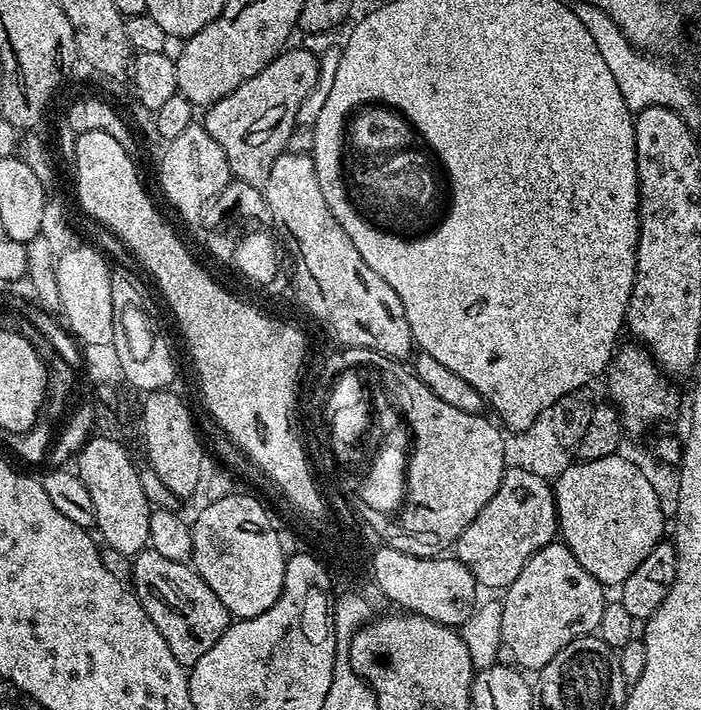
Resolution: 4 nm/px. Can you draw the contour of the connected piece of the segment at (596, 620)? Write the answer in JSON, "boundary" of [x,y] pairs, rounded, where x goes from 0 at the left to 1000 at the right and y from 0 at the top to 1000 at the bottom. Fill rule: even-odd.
{"boundary":[[[789,763],[773,769],[773,775],[763,777],[750,792],[750,797],[745,797],[739,814],[733,814],[733,820],[718,835],[718,911],[723,917],[725,913],[730,917],[732,927],[738,930],[735,934],[743,942],[769,944],[776,941],[779,932],[785,932],[785,927],[790,927],[790,921],[796,921],[796,915],[802,915],[802,910],[819,904],[819,899],[843,896],[854,886],[859,876],[859,859],[864,849],[862,834],[864,834],[863,824],[850,818],[847,808],[842,808],[830,797],[830,792],[825,792],[825,786],[819,786],[816,776],[803,763]]]}

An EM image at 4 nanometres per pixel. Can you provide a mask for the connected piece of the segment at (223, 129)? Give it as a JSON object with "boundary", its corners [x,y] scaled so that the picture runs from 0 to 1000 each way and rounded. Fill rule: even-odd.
{"boundary":[[[407,66],[345,121],[322,132],[311,144],[295,148],[297,158],[288,165],[291,180],[317,206],[322,228],[332,249],[357,262],[375,266],[385,251],[385,234],[411,208],[411,196],[425,169],[417,159],[417,146],[428,146],[451,124],[456,113],[456,90],[439,68]]]}

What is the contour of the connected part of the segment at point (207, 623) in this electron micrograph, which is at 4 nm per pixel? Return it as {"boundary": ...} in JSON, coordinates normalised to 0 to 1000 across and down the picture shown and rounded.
{"boundary":[[[210,770],[191,785],[185,823],[200,844],[203,859],[208,859],[220,882],[225,882],[225,893],[237,899],[243,921],[254,927],[264,944],[272,944],[327,882],[322,854],[317,854],[311,837],[294,825],[280,801],[260,792],[243,792],[243,786],[231,786],[218,772]]]}

